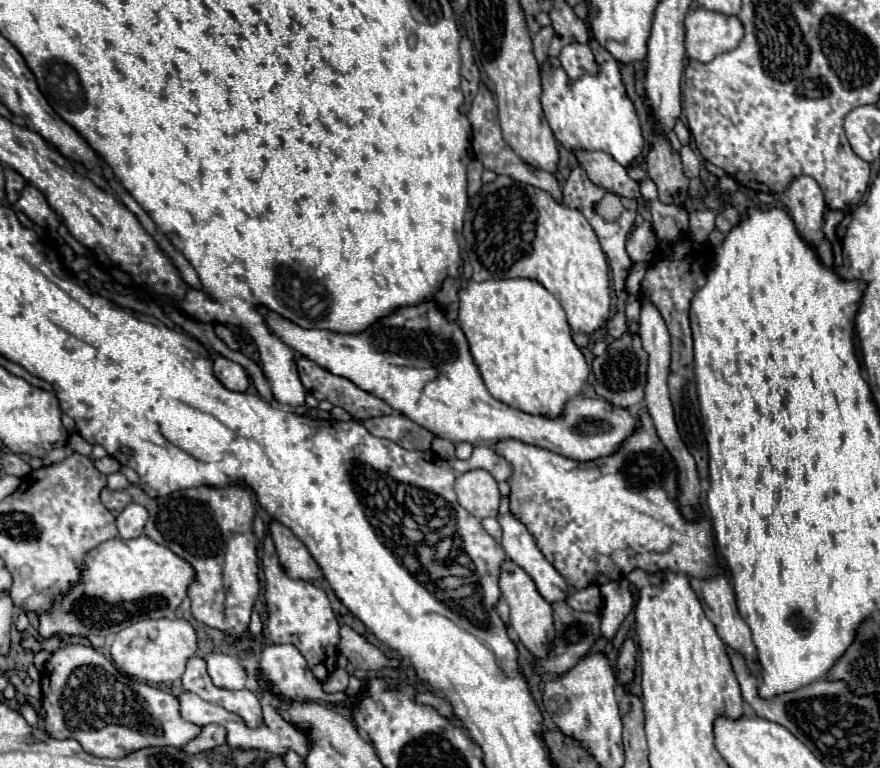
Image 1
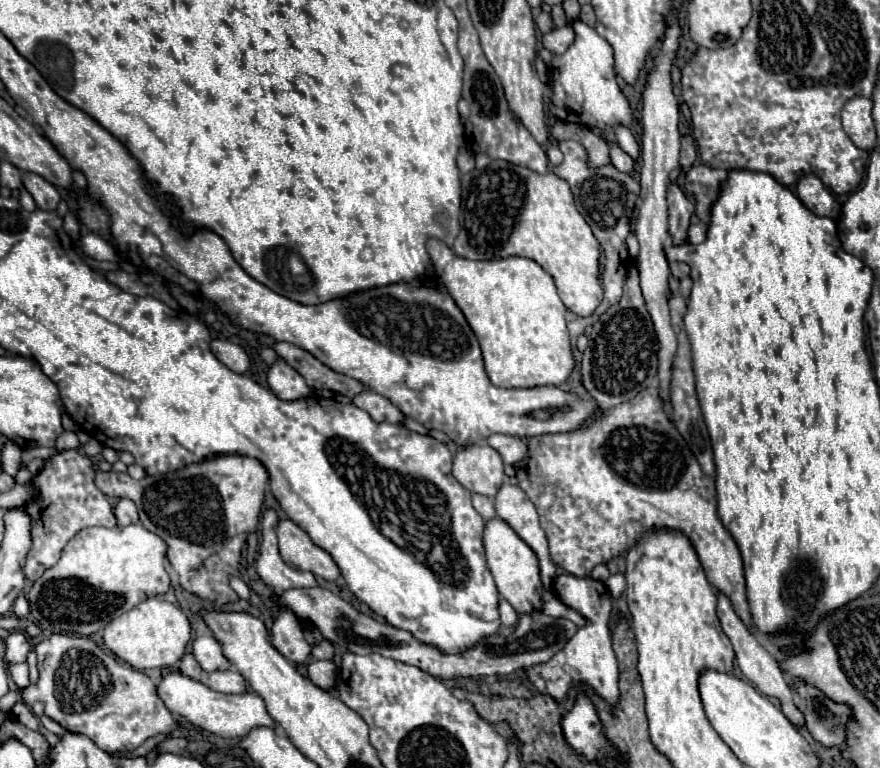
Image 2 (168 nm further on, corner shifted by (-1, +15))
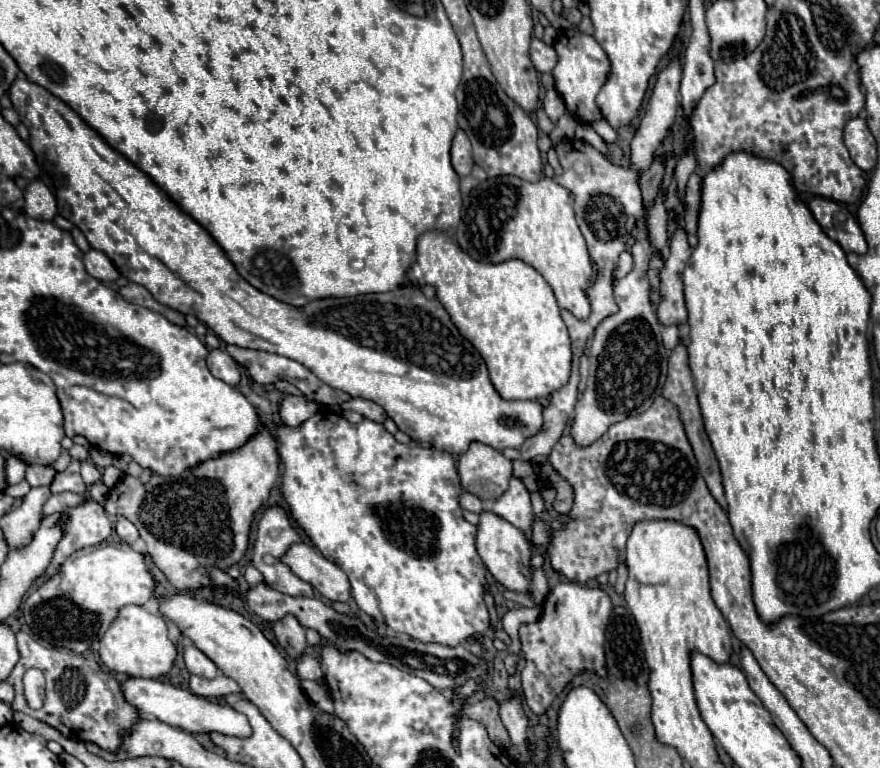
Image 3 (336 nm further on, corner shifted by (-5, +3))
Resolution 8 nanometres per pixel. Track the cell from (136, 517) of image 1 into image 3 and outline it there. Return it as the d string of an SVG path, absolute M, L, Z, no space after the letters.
M119 516L119 518L117 518L115 532L117 532L117 536L119 536L123 542L127 542L127 544L133 544L133 542L139 538L137 528L135 528L127 518L123 518L123 516Z

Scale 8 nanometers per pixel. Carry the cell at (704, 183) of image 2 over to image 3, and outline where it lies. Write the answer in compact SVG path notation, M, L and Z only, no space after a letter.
M693 174L687 182L687 194L685 194L685 232L695 234L697 232L697 218L699 218L699 208L701 208L701 176Z

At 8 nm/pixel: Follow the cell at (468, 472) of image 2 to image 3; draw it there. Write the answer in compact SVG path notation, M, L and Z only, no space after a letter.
M471 444L457 462L463 490L481 500L497 500L509 486L511 460L487 444Z

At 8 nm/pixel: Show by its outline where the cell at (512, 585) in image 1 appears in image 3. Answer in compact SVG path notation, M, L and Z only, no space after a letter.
M481 512L479 514L479 524L477 524L477 552L491 572L491 576L501 582L507 590L515 592L527 592L531 584L531 570L529 570L529 560L531 560L531 546L525 538L525 534L515 528L511 522L505 518L493 514L493 512Z

